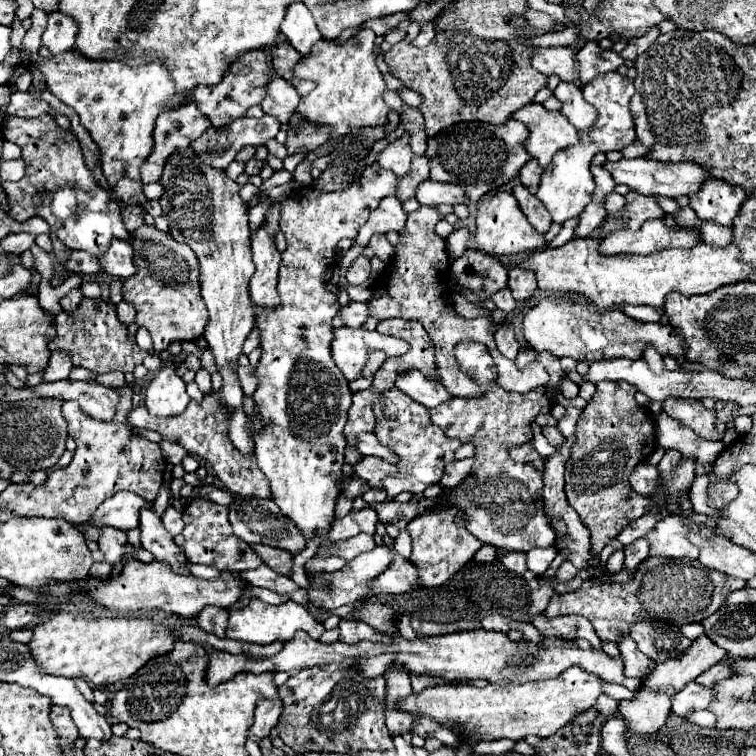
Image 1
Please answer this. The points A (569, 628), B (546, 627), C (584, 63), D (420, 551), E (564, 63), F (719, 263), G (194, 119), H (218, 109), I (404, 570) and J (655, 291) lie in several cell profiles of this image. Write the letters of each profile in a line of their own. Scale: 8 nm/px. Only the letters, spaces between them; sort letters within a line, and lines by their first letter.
A B
C
D
E
F J
G
H
I

